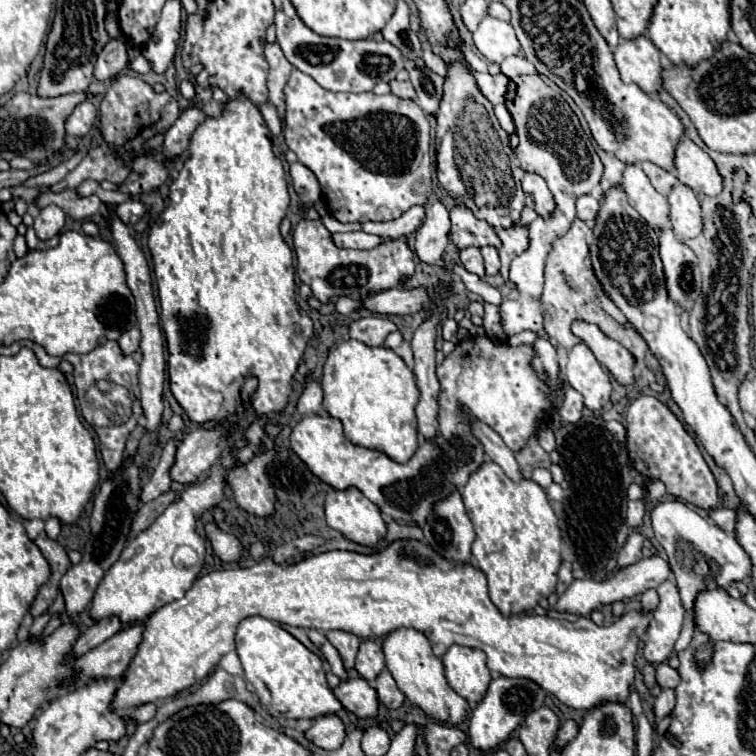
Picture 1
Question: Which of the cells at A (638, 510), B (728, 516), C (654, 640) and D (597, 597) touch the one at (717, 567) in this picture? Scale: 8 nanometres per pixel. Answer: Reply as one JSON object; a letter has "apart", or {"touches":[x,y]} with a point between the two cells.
{"A":{"touches":[638,499]},"B":{"touches":[718,526]},"C":{"touches":[683,607]},"D":{"touches":[669,567]}}

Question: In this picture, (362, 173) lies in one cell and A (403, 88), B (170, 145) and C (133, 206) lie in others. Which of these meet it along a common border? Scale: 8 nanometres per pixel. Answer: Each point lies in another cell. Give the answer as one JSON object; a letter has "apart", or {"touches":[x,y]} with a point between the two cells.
{"A":{"touches":[403,98]},"B":"apart","C":"apart"}

